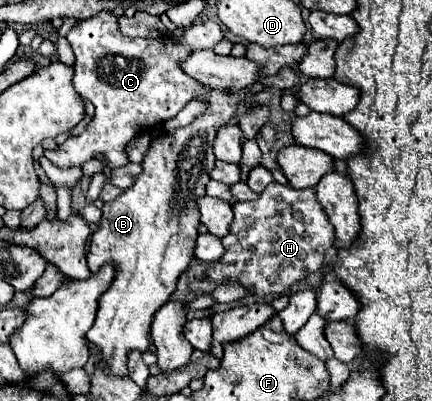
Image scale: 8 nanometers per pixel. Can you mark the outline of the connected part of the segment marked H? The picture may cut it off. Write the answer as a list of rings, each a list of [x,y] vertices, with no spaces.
[[[271,182],[259,198],[233,204],[233,214],[229,234],[221,240],[225,246],[225,258],[221,258],[221,262],[211,262],[205,268],[205,276],[213,284],[239,284],[255,296],[279,296],[305,276],[317,272],[325,262],[327,250],[335,244],[335,230],[327,222],[321,204],[317,204],[313,188],[295,190],[289,184]]]

